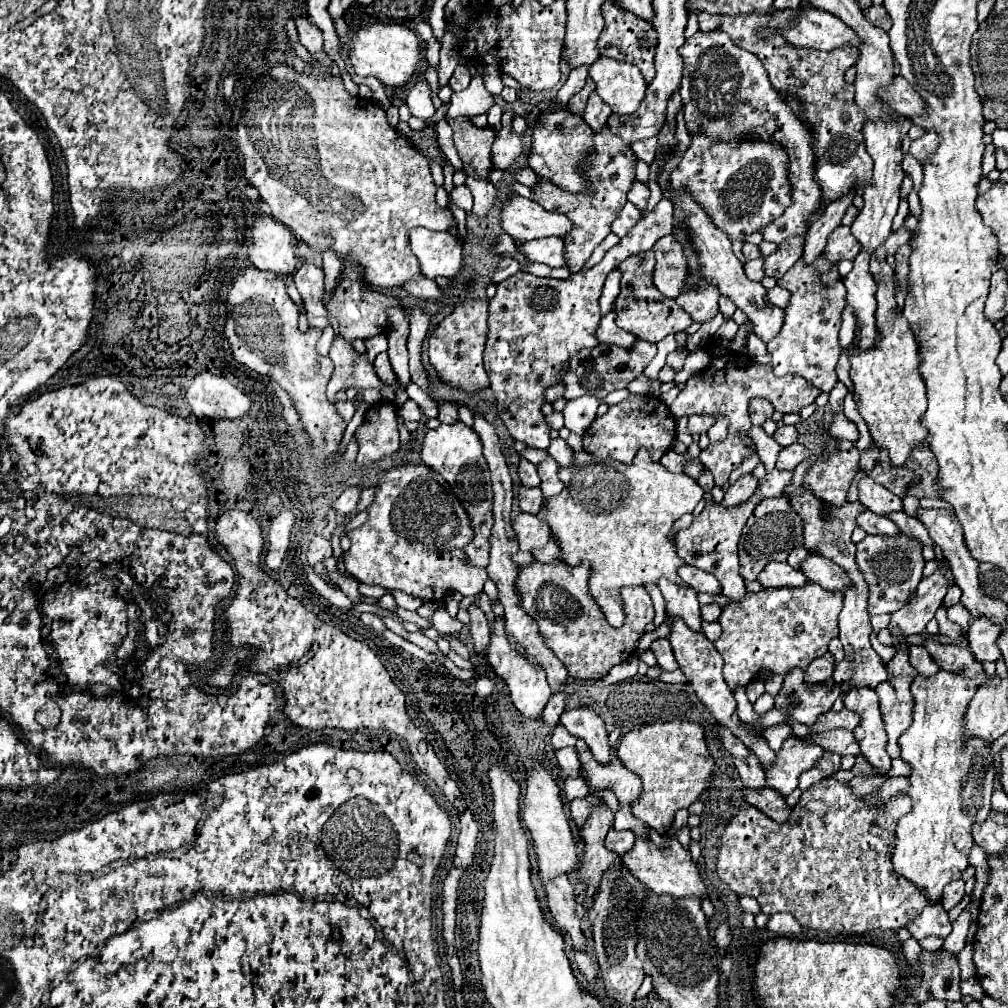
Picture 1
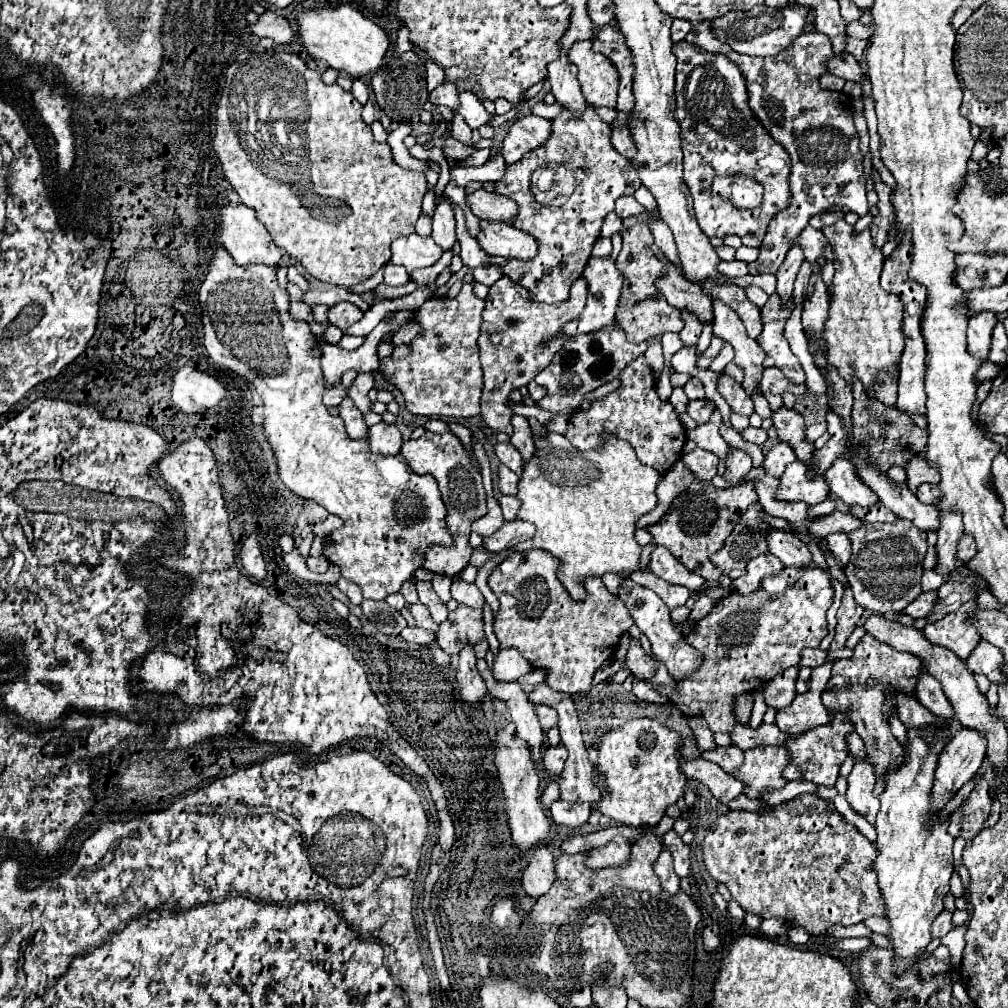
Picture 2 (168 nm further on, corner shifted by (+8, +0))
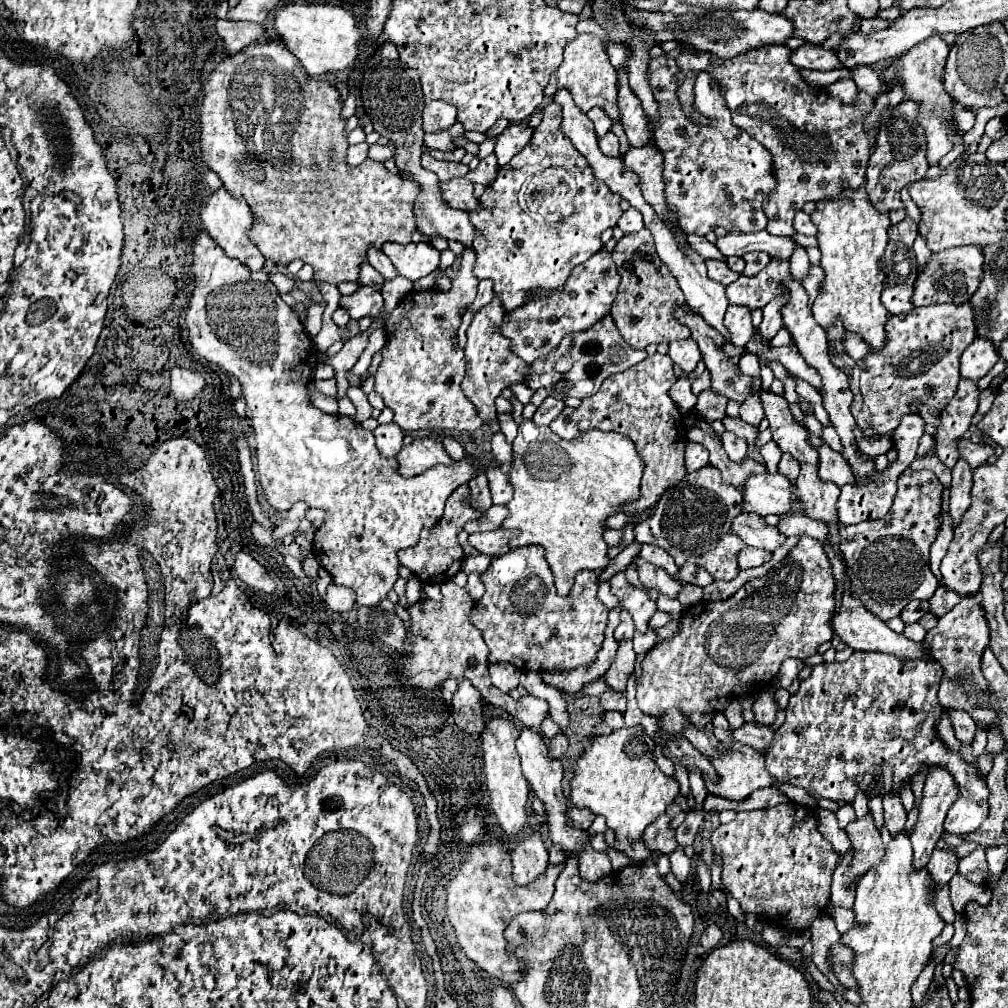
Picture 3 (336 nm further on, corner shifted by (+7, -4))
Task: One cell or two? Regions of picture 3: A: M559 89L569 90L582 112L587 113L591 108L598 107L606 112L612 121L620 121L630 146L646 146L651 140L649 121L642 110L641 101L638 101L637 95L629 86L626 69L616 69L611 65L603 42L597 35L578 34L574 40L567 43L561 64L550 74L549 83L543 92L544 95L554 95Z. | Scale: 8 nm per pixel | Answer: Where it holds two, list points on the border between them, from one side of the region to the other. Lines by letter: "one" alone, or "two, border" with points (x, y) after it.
A: two, border (616, 69), (616, 105), (620, 120)

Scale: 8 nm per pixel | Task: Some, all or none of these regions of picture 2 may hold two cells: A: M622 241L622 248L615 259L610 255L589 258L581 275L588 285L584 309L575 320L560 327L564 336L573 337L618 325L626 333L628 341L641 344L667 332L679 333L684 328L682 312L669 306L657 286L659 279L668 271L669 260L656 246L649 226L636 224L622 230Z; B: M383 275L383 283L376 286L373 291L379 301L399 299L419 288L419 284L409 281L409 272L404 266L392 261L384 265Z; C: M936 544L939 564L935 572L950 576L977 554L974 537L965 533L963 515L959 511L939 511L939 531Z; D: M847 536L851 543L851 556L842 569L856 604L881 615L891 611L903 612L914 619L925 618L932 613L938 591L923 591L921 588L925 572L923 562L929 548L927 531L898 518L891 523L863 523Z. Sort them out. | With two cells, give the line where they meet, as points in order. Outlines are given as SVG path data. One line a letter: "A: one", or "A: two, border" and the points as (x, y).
A: two, border (615, 259), (614, 265), (623, 276), (615, 308), (615, 324)
B: two, border (409, 281), (397, 286), (383, 283)
C: two, border (964, 532), (957, 540), (955, 546), (955, 557), (961, 564)
D: two, border (922, 590), (912, 601), (903, 611)

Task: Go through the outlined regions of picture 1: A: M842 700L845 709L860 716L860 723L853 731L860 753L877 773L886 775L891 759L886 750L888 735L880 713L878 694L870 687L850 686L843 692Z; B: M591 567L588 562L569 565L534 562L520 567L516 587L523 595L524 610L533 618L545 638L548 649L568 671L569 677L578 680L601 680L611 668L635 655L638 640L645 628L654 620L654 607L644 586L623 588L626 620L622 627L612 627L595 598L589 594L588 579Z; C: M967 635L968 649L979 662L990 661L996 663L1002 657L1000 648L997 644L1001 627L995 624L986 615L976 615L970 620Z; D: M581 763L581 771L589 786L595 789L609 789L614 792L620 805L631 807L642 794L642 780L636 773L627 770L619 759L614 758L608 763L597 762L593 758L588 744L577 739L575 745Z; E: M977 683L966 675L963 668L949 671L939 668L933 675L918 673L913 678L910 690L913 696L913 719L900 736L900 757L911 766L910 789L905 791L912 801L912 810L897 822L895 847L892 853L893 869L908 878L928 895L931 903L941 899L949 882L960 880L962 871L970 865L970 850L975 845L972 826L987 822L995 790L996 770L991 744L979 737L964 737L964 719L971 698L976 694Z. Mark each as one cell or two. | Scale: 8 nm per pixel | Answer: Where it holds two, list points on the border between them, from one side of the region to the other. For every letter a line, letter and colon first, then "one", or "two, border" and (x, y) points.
A: one
B: one
C: one
D: one
E: one

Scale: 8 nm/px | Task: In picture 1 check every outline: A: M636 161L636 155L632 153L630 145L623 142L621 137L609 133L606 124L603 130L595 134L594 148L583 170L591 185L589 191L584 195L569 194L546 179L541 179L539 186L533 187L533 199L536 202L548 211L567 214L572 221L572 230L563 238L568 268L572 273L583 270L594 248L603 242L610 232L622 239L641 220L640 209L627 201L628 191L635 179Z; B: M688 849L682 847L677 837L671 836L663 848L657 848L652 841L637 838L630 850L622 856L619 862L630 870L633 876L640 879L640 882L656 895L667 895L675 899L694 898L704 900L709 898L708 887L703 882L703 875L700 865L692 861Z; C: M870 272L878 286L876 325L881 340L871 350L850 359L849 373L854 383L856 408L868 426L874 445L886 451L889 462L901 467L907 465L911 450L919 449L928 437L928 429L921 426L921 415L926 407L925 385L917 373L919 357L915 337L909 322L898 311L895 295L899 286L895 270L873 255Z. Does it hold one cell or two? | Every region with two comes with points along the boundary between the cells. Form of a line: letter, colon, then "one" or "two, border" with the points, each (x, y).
A: two, border (627, 201), (611, 223), (611, 231)
B: one
C: one

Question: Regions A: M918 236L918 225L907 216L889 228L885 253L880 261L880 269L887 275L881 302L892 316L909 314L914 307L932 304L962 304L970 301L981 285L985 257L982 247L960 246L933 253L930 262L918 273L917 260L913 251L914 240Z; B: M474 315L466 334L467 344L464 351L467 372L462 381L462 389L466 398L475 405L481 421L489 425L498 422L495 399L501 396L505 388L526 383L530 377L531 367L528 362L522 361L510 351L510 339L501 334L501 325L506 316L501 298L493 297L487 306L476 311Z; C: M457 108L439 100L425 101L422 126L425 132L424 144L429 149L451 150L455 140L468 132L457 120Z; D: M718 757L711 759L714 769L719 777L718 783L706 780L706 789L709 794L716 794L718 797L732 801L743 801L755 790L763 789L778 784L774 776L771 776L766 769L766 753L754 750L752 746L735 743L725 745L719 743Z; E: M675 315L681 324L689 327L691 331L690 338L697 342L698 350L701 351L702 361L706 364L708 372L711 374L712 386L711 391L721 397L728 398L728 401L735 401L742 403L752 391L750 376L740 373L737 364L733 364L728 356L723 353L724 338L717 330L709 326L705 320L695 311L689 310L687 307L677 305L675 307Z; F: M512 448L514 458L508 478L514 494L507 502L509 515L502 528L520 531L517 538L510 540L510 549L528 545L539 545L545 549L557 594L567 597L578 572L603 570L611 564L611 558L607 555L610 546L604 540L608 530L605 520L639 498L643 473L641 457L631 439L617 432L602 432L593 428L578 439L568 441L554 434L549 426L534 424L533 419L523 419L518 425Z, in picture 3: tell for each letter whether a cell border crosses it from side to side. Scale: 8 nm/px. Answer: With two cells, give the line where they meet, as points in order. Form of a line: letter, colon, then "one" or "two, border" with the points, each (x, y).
A: two, border (918, 273), (914, 281), (911, 299), (913, 307)
B: one
C: two, border (457, 122), (442, 132), (425, 133)
D: one
E: one
F: one

